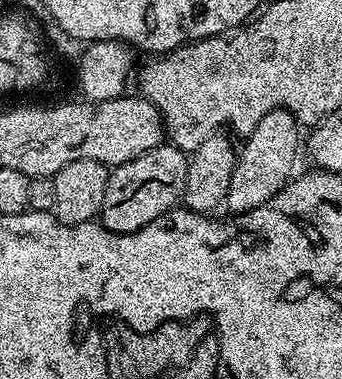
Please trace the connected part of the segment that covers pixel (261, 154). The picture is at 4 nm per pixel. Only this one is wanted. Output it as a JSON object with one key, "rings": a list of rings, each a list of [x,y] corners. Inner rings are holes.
{"rings":[[[283,108],[265,114],[265,118],[261,118],[261,122],[257,122],[255,129],[242,141],[243,148],[241,144],[241,151],[238,153],[235,162],[233,178],[229,182],[229,190],[225,201],[225,208],[228,208],[228,213],[238,214],[260,208],[262,204],[269,202],[269,198],[273,198],[286,186],[288,180],[292,179],[293,173],[296,171],[296,169],[294,170],[295,159],[299,156],[299,148],[301,152],[299,131],[301,131],[299,121],[295,119],[293,113],[287,112]]]}

